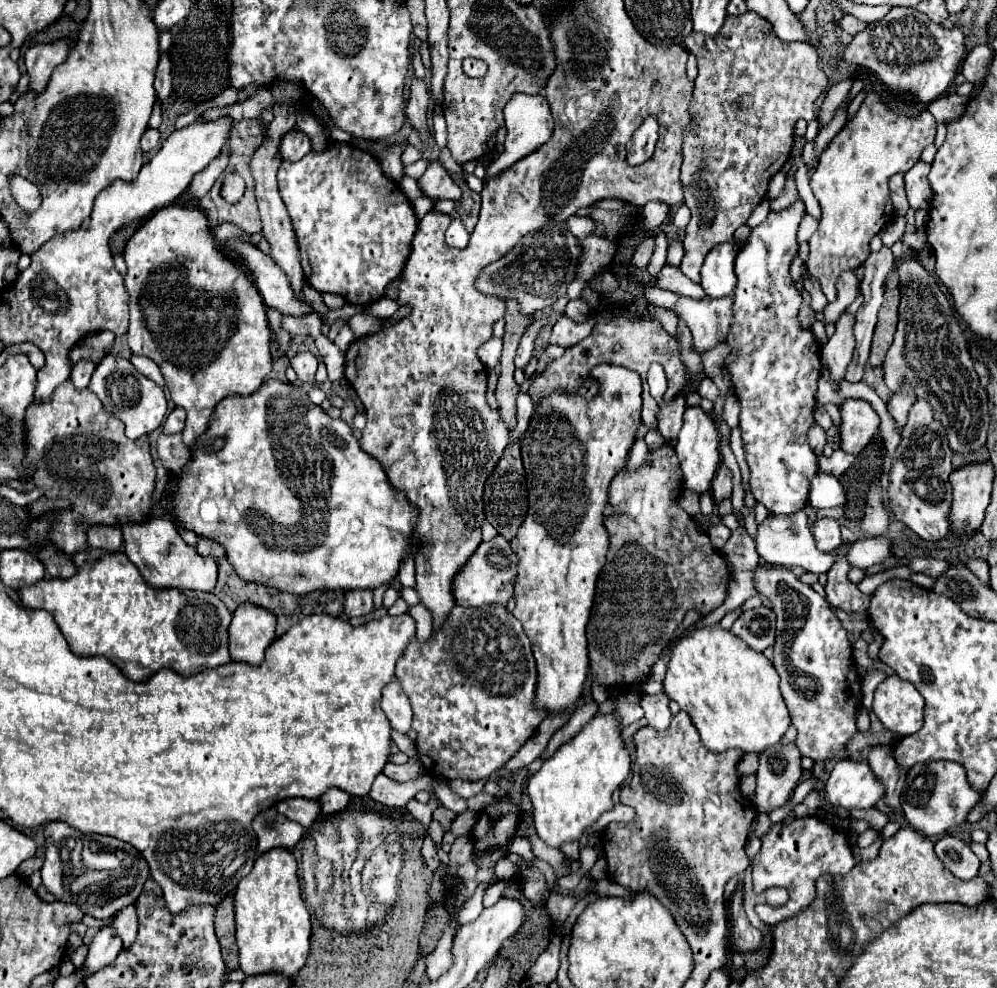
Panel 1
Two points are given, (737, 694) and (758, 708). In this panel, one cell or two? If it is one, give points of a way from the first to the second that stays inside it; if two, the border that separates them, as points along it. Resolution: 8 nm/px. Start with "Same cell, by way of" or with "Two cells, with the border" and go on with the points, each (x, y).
Same cell, by way of (744, 709)

